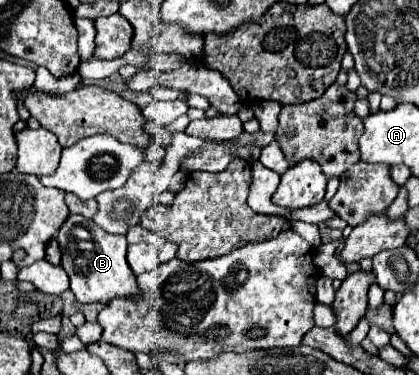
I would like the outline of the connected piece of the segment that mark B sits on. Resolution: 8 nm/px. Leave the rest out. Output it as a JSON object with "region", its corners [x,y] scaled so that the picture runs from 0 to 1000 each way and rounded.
{"region":[[[162,571],[134,629],[148,667],[148,709],[167,736],[167,773],[186,805],[263,805],[277,789],[334,784],[325,736],[301,699],[301,629],[263,624],[239,608],[220,581],[191,571]]]}

